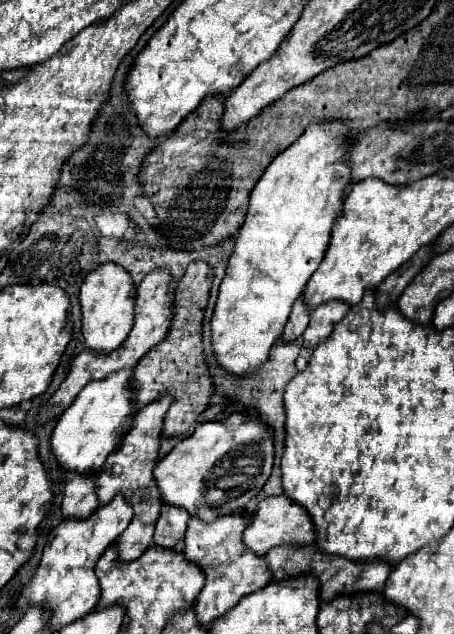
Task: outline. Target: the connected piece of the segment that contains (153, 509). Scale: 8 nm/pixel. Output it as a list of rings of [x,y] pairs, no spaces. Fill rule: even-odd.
[[[164,397],[160,401],[154,401],[150,405],[146,405],[144,409],[140,409],[134,417],[134,423],[130,427],[130,431],[124,437],[124,443],[134,445],[134,453],[130,453],[128,457],[124,455],[122,449],[114,451],[110,455],[110,459],[104,463],[104,467],[98,475],[96,475],[96,497],[98,497],[98,505],[104,507],[106,503],[110,503],[118,493],[124,495],[124,499],[132,505],[134,509],[134,517],[130,521],[130,525],[126,527],[126,531],[118,537],[118,541],[114,543],[118,557],[122,561],[134,561],[138,559],[152,543],[152,535],[154,535],[154,525],[156,519],[160,515],[160,495],[156,493],[156,483],[152,477],[152,469],[156,463],[156,455],[158,455],[158,447],[160,447],[160,433],[162,433],[162,421],[164,421],[164,413],[168,411],[170,399]]]

